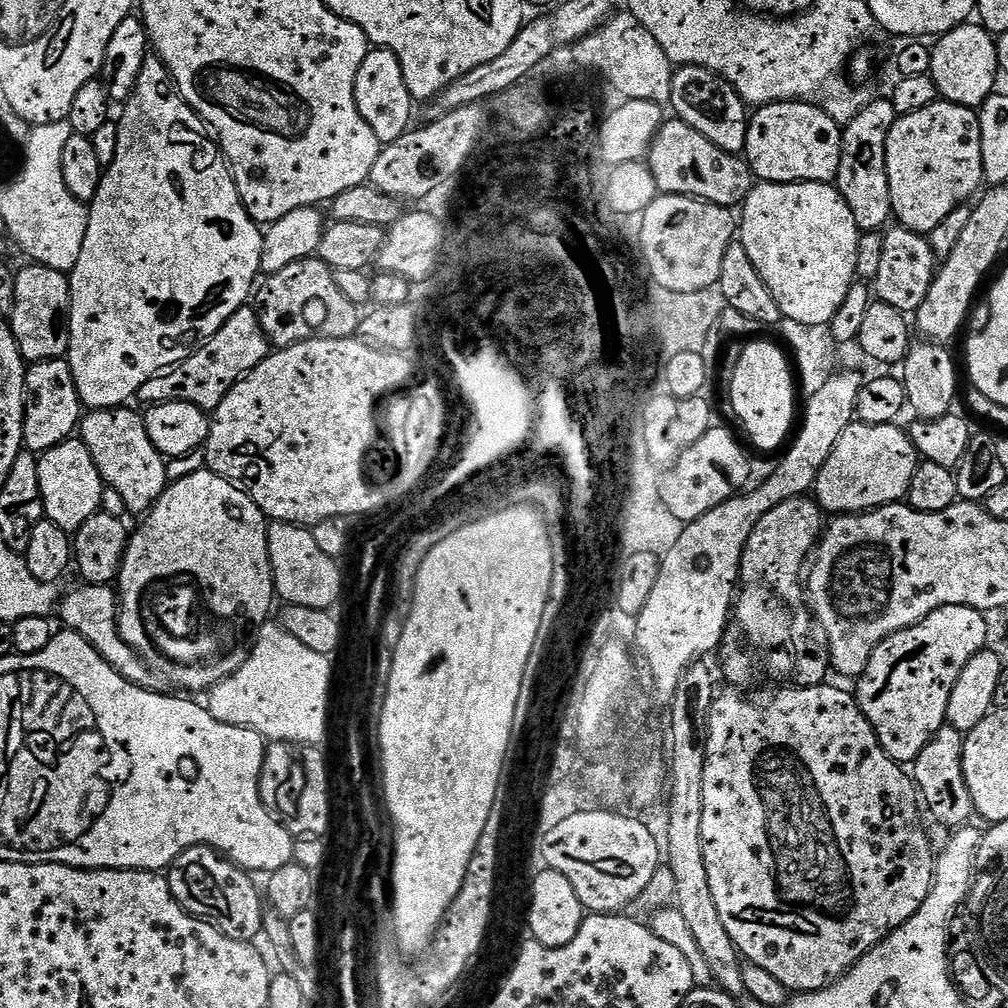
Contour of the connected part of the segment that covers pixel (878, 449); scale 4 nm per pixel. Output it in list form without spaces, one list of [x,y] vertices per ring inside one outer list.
[[[853,422],[842,430],[842,438],[834,442],[830,458],[816,479],[814,499],[828,514],[870,512],[887,504],[903,501],[910,490],[910,478],[918,463],[912,437],[896,424],[870,426]]]

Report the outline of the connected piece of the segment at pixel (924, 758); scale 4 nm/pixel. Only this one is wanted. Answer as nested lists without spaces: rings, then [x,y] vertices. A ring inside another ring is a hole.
[[[939,728],[934,738],[926,742],[922,754],[918,754],[918,758],[910,765],[910,775],[916,781],[918,795],[927,815],[929,812],[947,830],[965,827],[971,821],[968,819],[974,816],[964,773],[964,737],[965,733],[956,728]]]

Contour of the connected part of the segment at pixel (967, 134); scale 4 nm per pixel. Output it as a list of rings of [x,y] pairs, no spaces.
[[[941,98],[936,103],[926,106],[926,110],[918,110],[918,114],[899,117],[886,138],[886,170],[890,182],[892,214],[899,227],[909,228],[911,232],[921,234],[932,232],[934,226],[944,221],[946,214],[967,205],[981,191],[984,184],[982,138],[977,109],[951,104],[949,100]]]

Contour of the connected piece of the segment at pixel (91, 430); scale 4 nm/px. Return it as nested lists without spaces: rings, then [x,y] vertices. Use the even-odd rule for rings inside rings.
[[[121,406],[89,411],[80,421],[78,436],[90,450],[90,458],[94,458],[94,466],[98,466],[105,485],[118,490],[122,502],[126,502],[128,512],[147,514],[170,483],[168,466],[154,442],[150,442],[143,415],[139,411],[131,412],[130,409]]]

